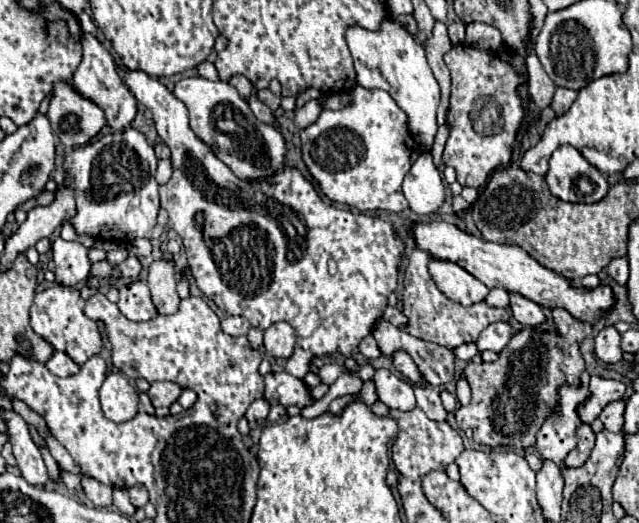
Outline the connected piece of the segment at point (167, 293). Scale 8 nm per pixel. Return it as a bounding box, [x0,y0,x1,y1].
[147,261,179,315]

